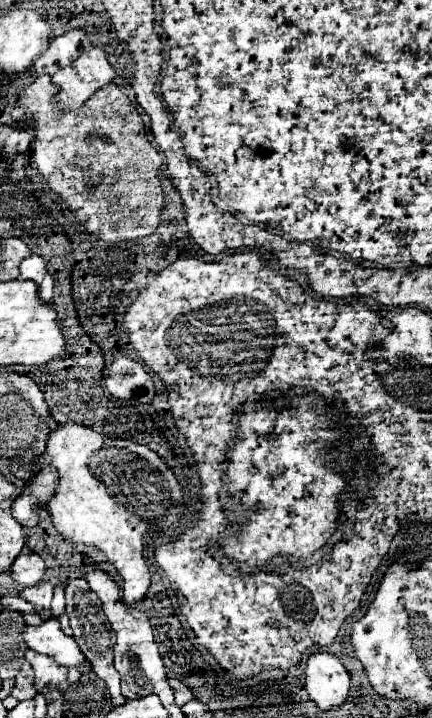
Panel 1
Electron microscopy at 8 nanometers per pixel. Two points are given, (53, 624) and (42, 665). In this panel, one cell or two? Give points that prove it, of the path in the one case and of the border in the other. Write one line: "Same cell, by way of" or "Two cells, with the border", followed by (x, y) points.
Two cells, with the border (28, 649), (34, 650), (35, 652), (41, 654), (49, 655), (51, 658), (53, 658), (54, 661), (59, 662), (61, 666), (66, 666), (69, 669)

